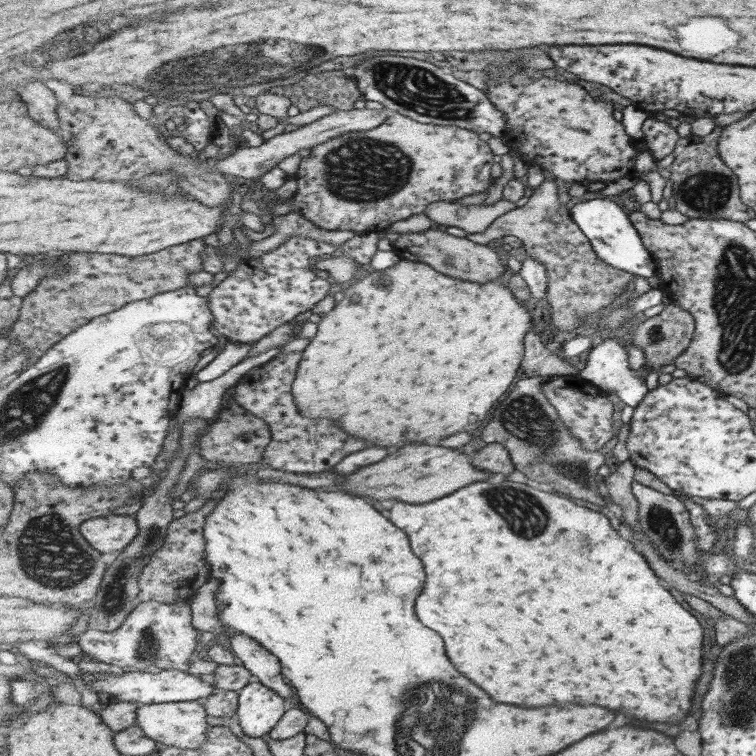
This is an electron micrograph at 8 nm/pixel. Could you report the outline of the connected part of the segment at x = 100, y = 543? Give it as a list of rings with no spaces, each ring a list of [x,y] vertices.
[[[111,514],[86,520],[81,531],[93,548],[107,554],[129,547],[137,538],[140,526],[135,516]]]

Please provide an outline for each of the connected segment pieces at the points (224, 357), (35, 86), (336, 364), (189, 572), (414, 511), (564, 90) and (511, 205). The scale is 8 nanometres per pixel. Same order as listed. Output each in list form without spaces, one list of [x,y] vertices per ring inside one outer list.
[[[227,341],[225,349],[219,353],[206,367],[196,372],[195,378],[199,383],[209,382],[223,376],[227,370],[245,360],[254,344],[241,344]]]
[[[33,82],[29,86],[22,88],[17,86],[16,92],[20,98],[29,104],[29,114],[47,128],[51,128],[58,132],[60,122],[57,116],[57,107],[59,100],[53,93],[51,88],[47,88],[43,82]]]
[[[402,259],[387,270],[374,270],[358,283],[345,289],[344,297],[335,304],[333,309],[321,317],[317,323],[315,337],[310,339],[309,344],[302,351],[303,358],[294,382],[293,393],[294,400],[297,400],[298,407],[301,408],[304,416],[310,416],[310,418],[323,416],[323,418],[339,420],[343,428],[351,432],[351,436],[371,440],[377,446],[391,446],[391,444],[403,446],[409,442],[439,444],[443,438],[455,432],[472,433],[473,430],[485,424],[485,420],[489,418],[489,412],[493,410],[493,406],[497,406],[495,402],[505,392],[512,390],[511,386],[517,380],[526,351],[523,340],[527,332],[533,328],[533,318],[529,314],[529,308],[521,304],[509,285],[505,287],[499,281],[493,280],[485,284],[471,280],[457,280],[455,277],[443,276],[437,270],[427,263]]]
[[[223,492],[209,495],[206,503],[195,512],[187,513],[183,517],[174,519],[169,525],[165,542],[151,557],[148,565],[140,572],[139,587],[142,602],[157,601],[173,604],[192,600],[195,592],[212,579],[212,566],[207,560],[207,539],[204,528],[207,517],[217,508],[219,501],[224,498]]]
[[[487,480],[473,483],[449,496],[425,504],[409,504],[402,500],[393,502],[390,521],[399,524],[399,528],[403,528],[411,536],[411,546],[415,548],[417,556],[423,556],[423,564],[427,568],[427,584],[423,596],[419,596],[415,606],[419,618],[423,620],[423,624],[435,628],[435,632],[439,632],[447,640],[447,654],[451,656],[451,662],[459,668],[459,672],[475,680],[475,684],[487,690],[495,702],[527,708],[567,702],[581,706],[599,704],[615,712],[631,712],[635,724],[645,720],[663,724],[681,722],[691,710],[693,688],[701,674],[701,626],[687,610],[681,608],[681,604],[673,600],[673,596],[665,588],[659,586],[659,577],[654,568],[651,568],[650,561],[643,553],[639,554],[635,550],[633,542],[623,538],[613,528],[605,514],[579,506],[568,496],[537,490],[533,483],[514,481],[493,484]]]
[[[515,65],[485,68],[483,71],[494,77],[498,75],[496,80],[487,83],[485,92],[493,106],[499,108],[503,116],[507,116],[509,129],[503,139],[511,148],[514,145],[518,146],[519,157],[525,164],[537,165],[542,171],[550,172],[557,179],[573,183],[588,184],[595,181],[609,183],[623,178],[638,178],[637,150],[624,124],[613,118],[613,111],[620,109],[616,104],[595,100],[579,84],[547,77],[532,80],[530,77],[532,70],[523,70]]]
[[[501,198],[493,205],[461,205],[455,200],[430,204],[424,214],[439,226],[456,226],[467,233],[485,232],[498,218],[515,210],[515,202]]]

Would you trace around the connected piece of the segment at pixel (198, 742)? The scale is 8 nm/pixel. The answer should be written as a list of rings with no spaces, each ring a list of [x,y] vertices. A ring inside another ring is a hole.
[[[196,701],[143,704],[138,708],[138,726],[149,738],[156,740],[159,744],[189,750],[202,747],[207,742],[211,727],[207,715],[206,705]]]

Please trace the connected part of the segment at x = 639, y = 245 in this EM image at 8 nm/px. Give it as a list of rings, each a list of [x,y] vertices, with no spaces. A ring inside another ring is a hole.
[[[601,196],[587,197],[586,200],[574,205],[570,211],[574,221],[586,233],[595,252],[607,264],[643,276],[651,282],[655,281],[658,272],[656,258],[645,249],[642,237],[633,226],[630,214],[623,210],[622,203]]]

